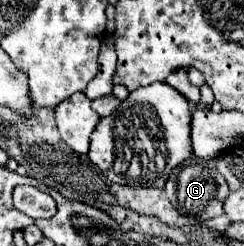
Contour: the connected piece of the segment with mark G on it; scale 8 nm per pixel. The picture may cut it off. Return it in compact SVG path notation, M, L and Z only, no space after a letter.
M194 156L184 160L180 168L170 176L166 182L166 194L172 206L182 214L182 216L192 216L196 220L210 220L214 216L222 214L222 200L228 196L228 184L224 182L224 176L216 172L212 162L208 160L196 160Z

